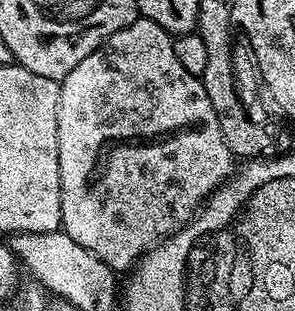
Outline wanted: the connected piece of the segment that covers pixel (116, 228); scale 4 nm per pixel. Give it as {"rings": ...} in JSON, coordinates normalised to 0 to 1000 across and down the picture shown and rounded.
{"rings":[[[461,55],[424,93],[383,106],[339,151],[275,209],[258,209],[200,267],[200,334],[193,338],[193,479],[200,482],[200,566],[207,569],[207,685],[210,743],[275,801],[302,801],[315,826],[342,826],[356,852],[369,852],[393,878],[427,875],[525,791],[553,778],[569,756],[647,714],[675,669],[715,637],[715,617],[739,614],[749,592],[769,585],[790,559],[790,502],[776,466],[763,466],[763,441],[749,441],[749,402],[736,392],[736,363],[722,363],[722,338],[695,299],[695,273],[678,244],[637,235],[586,174],[586,116],[546,80],[481,55]]]}

